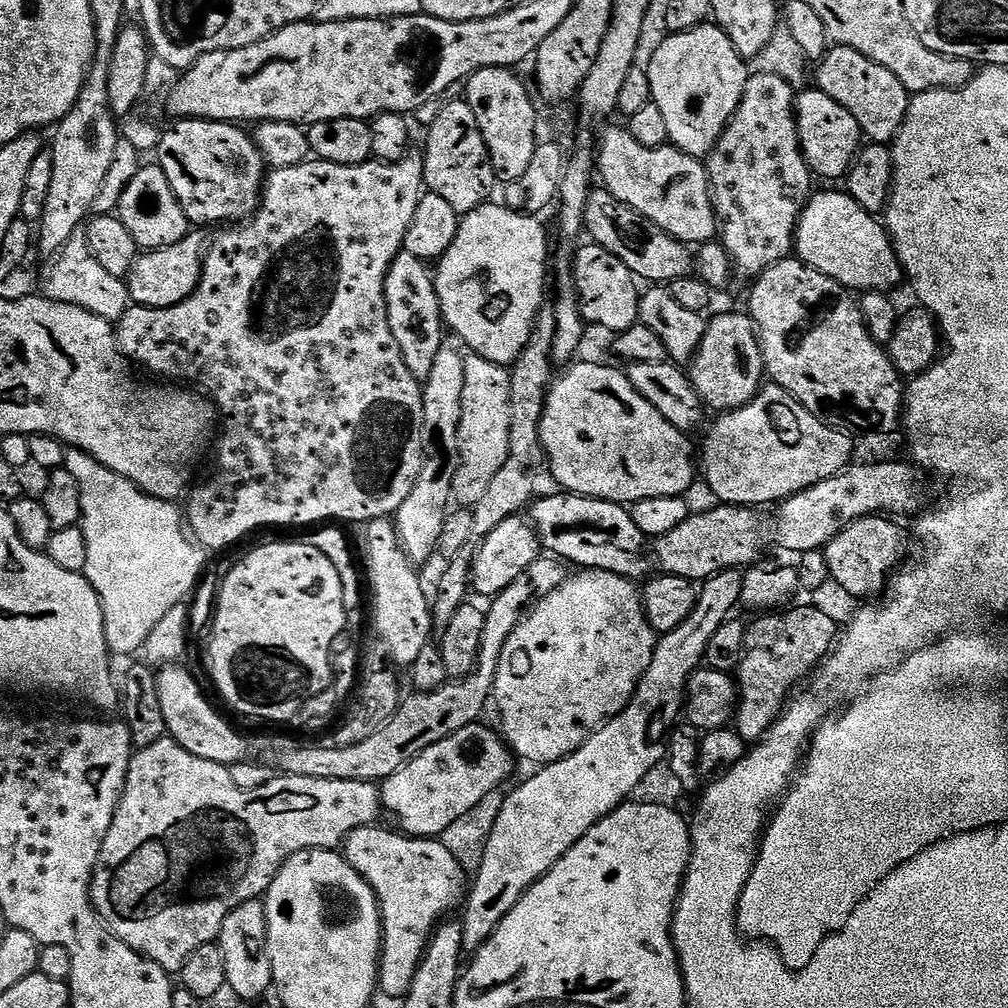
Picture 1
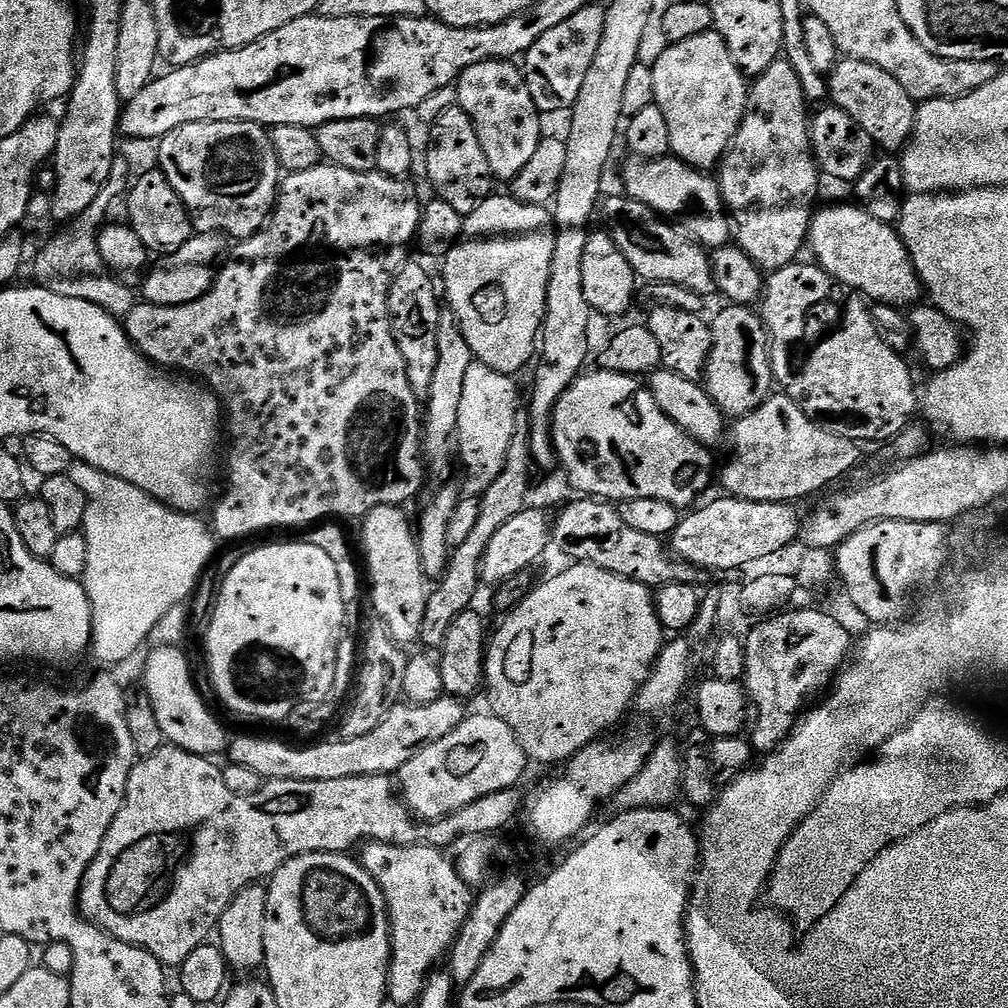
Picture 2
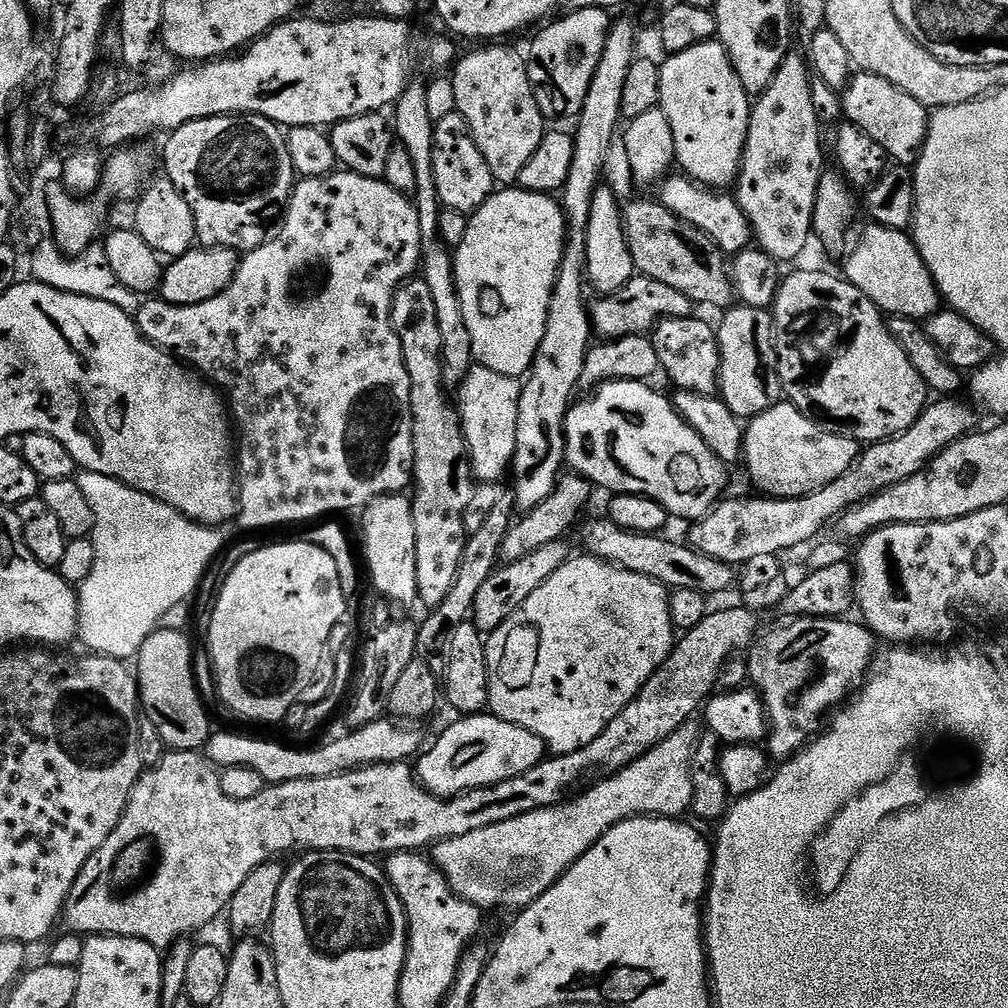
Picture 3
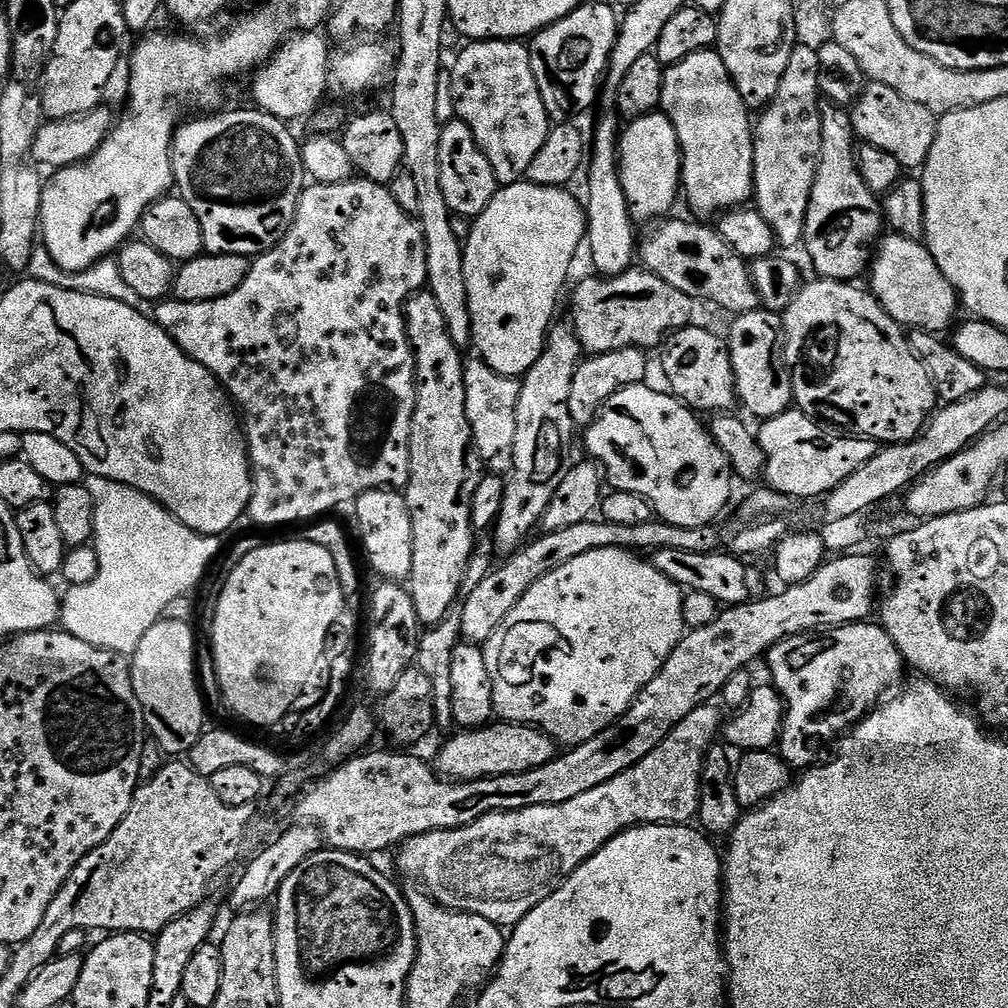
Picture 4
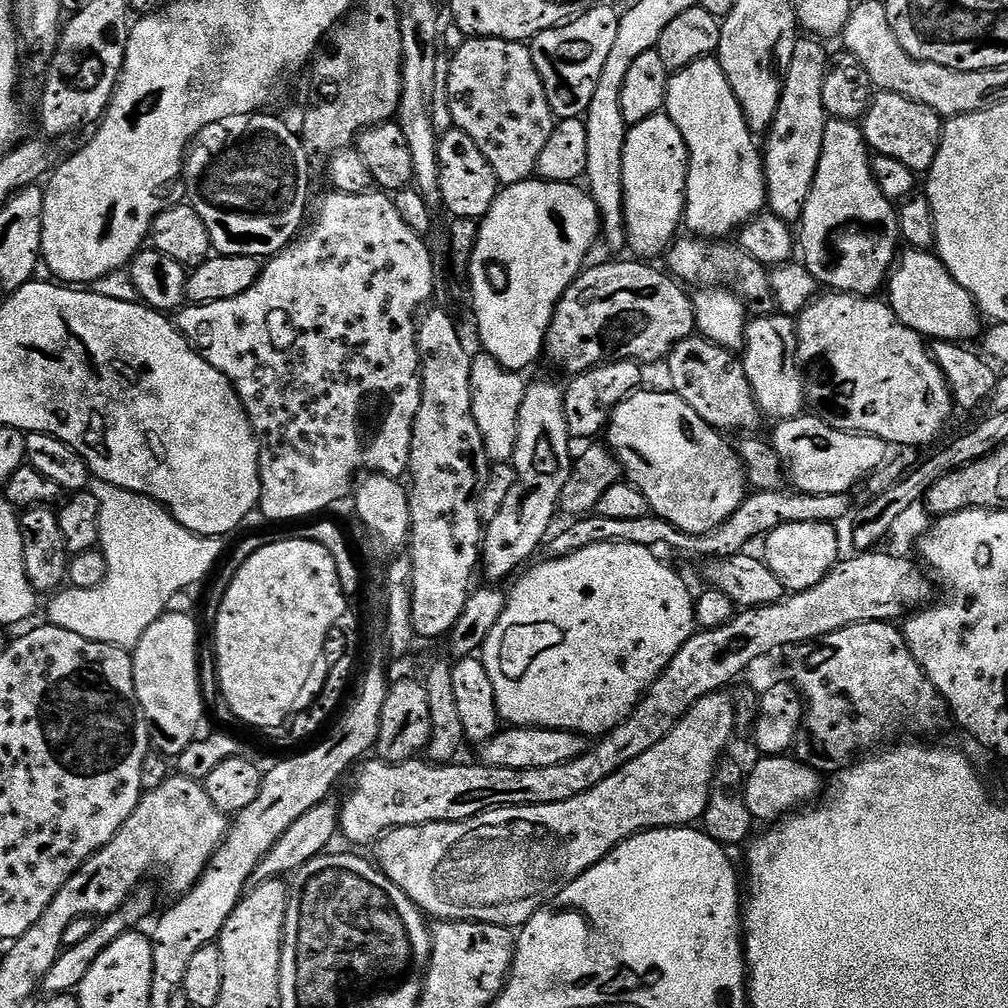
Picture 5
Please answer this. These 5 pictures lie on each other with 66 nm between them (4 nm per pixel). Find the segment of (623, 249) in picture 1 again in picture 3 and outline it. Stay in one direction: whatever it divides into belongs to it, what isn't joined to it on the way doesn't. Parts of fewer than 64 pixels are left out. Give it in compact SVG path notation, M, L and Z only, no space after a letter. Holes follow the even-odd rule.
M636 200L633 204L625 203L622 208L626 242L637 273L674 286L674 290L686 294L693 305L709 304L719 310L733 307L730 272L719 246L702 230L679 220L666 205L652 200Z

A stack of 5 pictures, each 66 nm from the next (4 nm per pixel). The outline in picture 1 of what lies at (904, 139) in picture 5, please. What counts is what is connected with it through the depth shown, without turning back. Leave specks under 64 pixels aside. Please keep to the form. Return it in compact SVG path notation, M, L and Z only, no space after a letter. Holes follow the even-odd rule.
M832 46L817 68L820 68L816 72L819 91L830 94L838 106L846 106L871 143L891 145L895 141L908 113L910 93L886 66L870 62L870 58L858 54L858 50Z

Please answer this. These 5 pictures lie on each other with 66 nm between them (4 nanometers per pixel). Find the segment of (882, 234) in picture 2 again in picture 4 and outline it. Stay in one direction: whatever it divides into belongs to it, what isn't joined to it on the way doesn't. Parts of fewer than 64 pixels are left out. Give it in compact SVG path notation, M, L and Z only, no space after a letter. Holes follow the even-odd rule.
M885 235L875 249L870 264L871 274L870 291L896 324L908 330L935 334L947 333L953 327L957 319L958 297L946 274L938 270L938 262L934 262L927 244L905 236Z

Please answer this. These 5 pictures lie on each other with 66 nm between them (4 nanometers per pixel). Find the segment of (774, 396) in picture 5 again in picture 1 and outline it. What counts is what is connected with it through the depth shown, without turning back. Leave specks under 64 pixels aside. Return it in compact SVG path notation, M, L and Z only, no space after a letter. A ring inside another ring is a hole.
M724 312L707 321L700 349L690 365L692 384L698 390L700 399L716 414L746 406L755 400L766 384L764 355L756 324L751 315L741 312Z

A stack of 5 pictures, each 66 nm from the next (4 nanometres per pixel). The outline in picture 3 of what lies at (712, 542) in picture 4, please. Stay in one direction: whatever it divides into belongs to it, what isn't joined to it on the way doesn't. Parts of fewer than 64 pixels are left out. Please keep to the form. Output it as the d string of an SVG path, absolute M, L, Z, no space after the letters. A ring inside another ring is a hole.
M564 540L546 542L546 546L534 550L534 554L496 567L478 590L478 598L474 598L471 619L476 627L485 634L491 634L498 626L502 626L502 622L506 622L506 618L513 616L522 602L526 602L526 598L530 598L530 594L534 594L534 590L538 590L538 586L542 586L542 582L546 582L546 578L550 578L554 570L558 570L570 559L570 551L568 552L566 545Z

